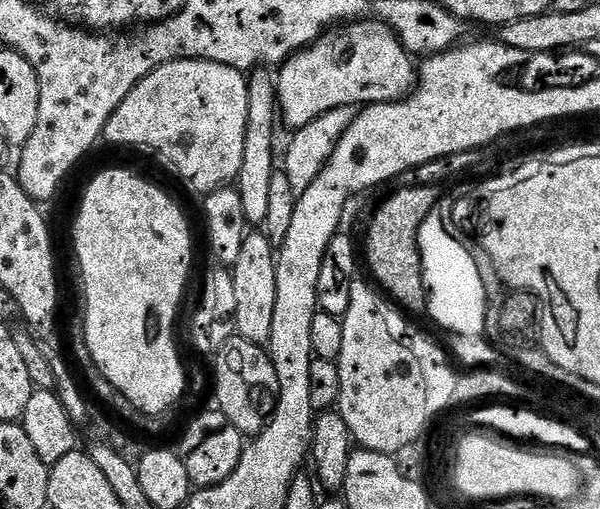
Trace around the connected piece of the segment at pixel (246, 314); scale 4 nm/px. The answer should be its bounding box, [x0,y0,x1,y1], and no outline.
[233,232,277,344]

